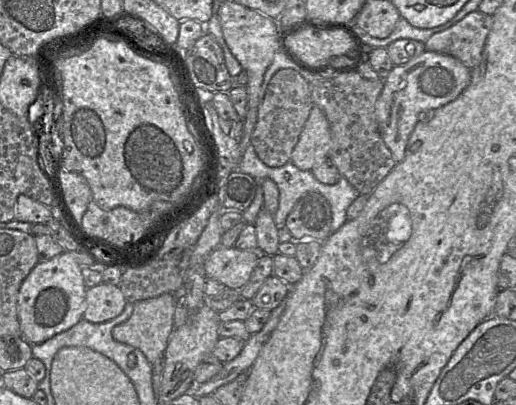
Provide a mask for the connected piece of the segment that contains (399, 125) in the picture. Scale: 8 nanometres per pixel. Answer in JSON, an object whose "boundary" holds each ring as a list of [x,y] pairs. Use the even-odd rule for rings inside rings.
{"boundary":[[[425,50],[407,63],[393,66],[375,103],[375,116],[381,138],[396,164],[404,159],[407,141],[417,124],[418,114],[455,100],[470,80],[471,69],[456,58],[438,52]]]}

